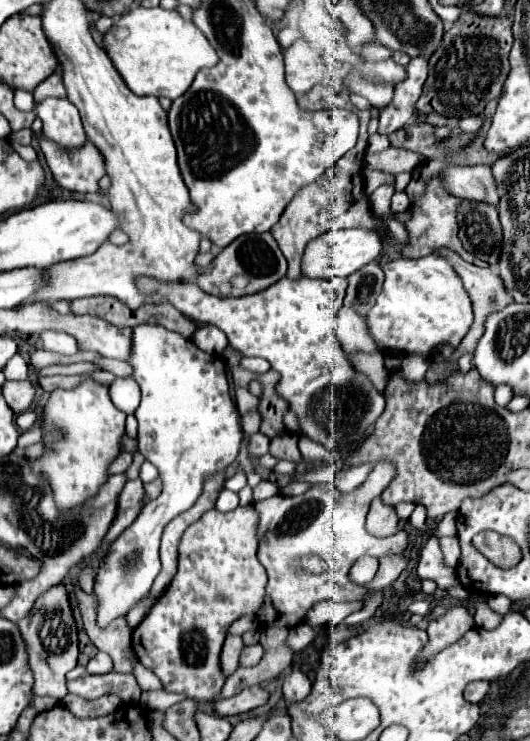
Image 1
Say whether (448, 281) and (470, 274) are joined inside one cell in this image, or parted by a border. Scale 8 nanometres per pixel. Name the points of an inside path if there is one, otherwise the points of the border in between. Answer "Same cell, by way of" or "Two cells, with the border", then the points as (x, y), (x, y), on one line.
Two cells, with the border (436, 253), (444, 256), (452, 263), (455, 272), (461, 277), (465, 290), (472, 302), (474, 322), (468, 335), (463, 340)

